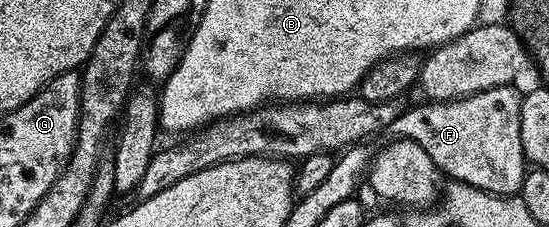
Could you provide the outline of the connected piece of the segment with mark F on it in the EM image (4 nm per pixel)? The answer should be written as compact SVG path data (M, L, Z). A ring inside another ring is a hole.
M515 85L499 86L498 88L490 88L486 92L478 92L471 94L465 98L458 98L454 102L430 102L425 101L424 106L416 106L413 110L405 109L391 124L390 130L396 138L408 138L411 142L417 142L422 148L426 148L426 156L430 156L430 160L434 160L434 164L440 169L441 175L447 176L454 182L465 182L474 188L484 190L487 194L495 194L497 196L516 196L519 195L522 188L522 180L526 173L526 163L524 153L522 152L522 120L520 119L520 99L521 91L516 91Z

